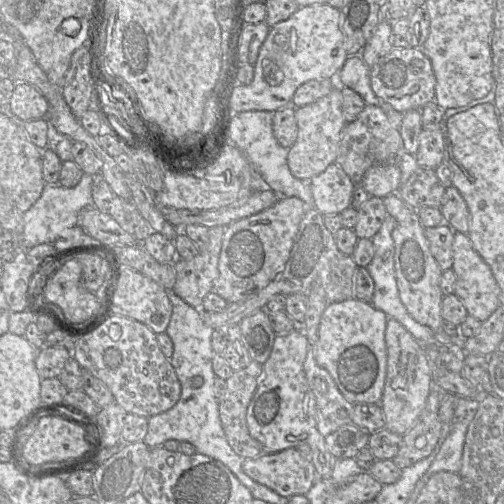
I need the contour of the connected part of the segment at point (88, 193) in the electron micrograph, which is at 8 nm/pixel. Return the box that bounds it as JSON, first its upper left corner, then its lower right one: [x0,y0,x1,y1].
[21,173,93,250]

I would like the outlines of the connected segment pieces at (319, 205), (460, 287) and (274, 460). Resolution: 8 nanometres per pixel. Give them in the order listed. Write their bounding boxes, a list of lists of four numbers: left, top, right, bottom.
[[310,163,356,216],[452,232,500,322],[242,448,317,498]]

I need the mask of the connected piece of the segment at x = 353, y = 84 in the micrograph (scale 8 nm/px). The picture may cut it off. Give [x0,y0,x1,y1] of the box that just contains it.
[336,55,383,107]

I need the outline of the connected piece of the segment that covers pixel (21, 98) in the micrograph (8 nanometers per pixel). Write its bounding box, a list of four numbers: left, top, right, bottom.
[9,83,49,121]

